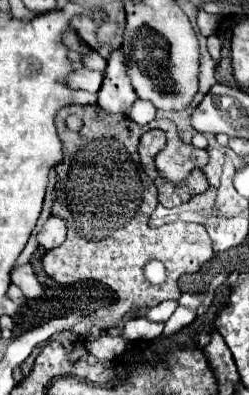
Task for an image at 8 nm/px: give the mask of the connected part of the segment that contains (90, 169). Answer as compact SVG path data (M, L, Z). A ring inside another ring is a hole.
M67 105L57 113L55 125L63 143L63 161L55 165L57 183L51 215L67 221L67 239L61 247L43 255L45 273L63 285L87 279L99 281L115 291L119 301L135 303L135 307L155 307L161 301L179 299L179 277L199 271L213 257L213 243L199 223L177 221L159 229L147 225L145 197L153 191L145 193L145 189L155 189L155 183L147 177L137 153L143 133L149 129L171 133L175 125L169 119L155 119L143 127L129 117L103 113L99 105ZM69 113L83 115L85 125L79 133L65 127ZM149 259L165 265L167 279L163 285L151 285L145 279L143 267Z

